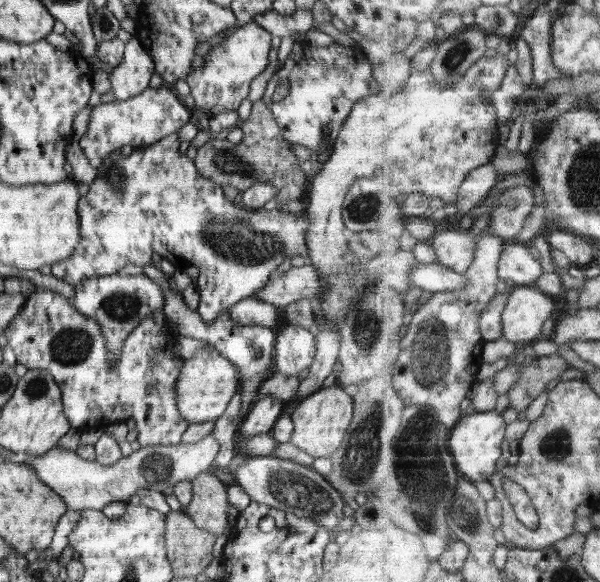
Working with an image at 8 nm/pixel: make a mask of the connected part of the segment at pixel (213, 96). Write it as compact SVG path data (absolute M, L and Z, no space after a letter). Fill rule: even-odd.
M251 21L238 26L237 31L205 53L205 63L186 78L195 106L210 117L238 111L241 102L249 96L252 81L269 65L271 37L266 29Z

